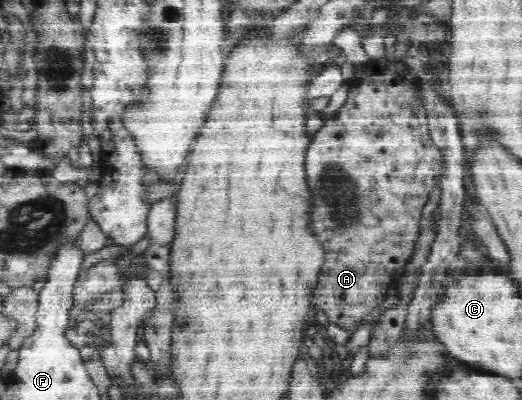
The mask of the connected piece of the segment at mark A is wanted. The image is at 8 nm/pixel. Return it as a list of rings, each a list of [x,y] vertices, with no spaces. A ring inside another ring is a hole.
[[[379,57],[368,60],[366,63],[358,65],[354,71],[355,75],[346,84],[348,86],[348,96],[341,108],[329,119],[313,137],[311,149],[307,151],[307,179],[311,181],[311,189],[315,189],[315,229],[319,229],[319,237],[323,237],[323,247],[327,250],[325,253],[324,265],[317,274],[317,281],[312,293],[311,306],[323,315],[331,323],[341,326],[352,333],[358,326],[361,317],[371,311],[371,307],[377,301],[387,297],[389,290],[397,286],[399,279],[404,274],[408,258],[413,252],[413,245],[419,232],[419,221],[421,213],[424,211],[431,193],[435,187],[442,183],[442,177],[445,175],[445,162],[441,146],[433,141],[428,126],[426,109],[421,100],[417,100],[417,87],[420,78],[411,72],[409,67],[401,62],[401,58]]]

